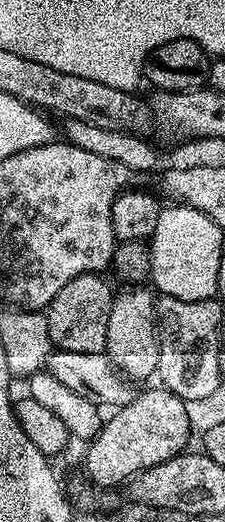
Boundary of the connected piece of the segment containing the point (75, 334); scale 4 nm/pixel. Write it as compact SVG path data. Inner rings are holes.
M95 272L82 274L74 278L74 282L66 282L66 286L62 286L62 290L58 290L56 297L48 303L48 333L57 349L74 350L77 354L98 354L105 351L114 288L104 278Z

